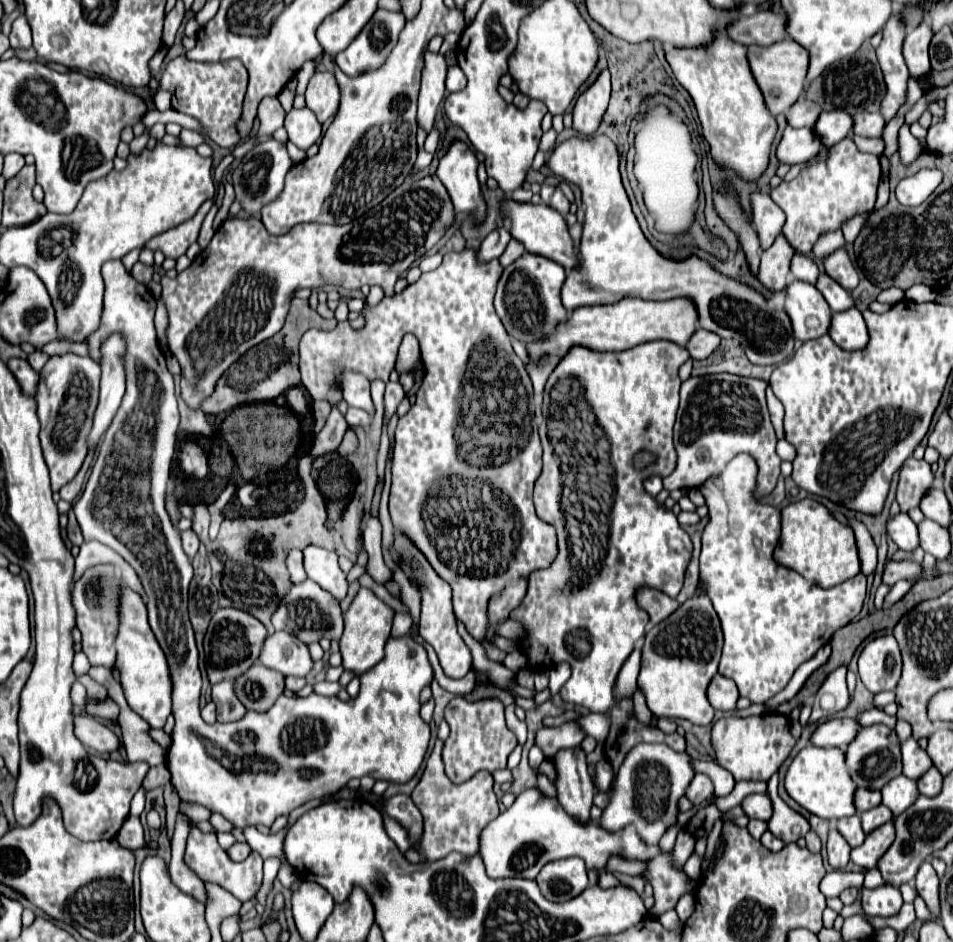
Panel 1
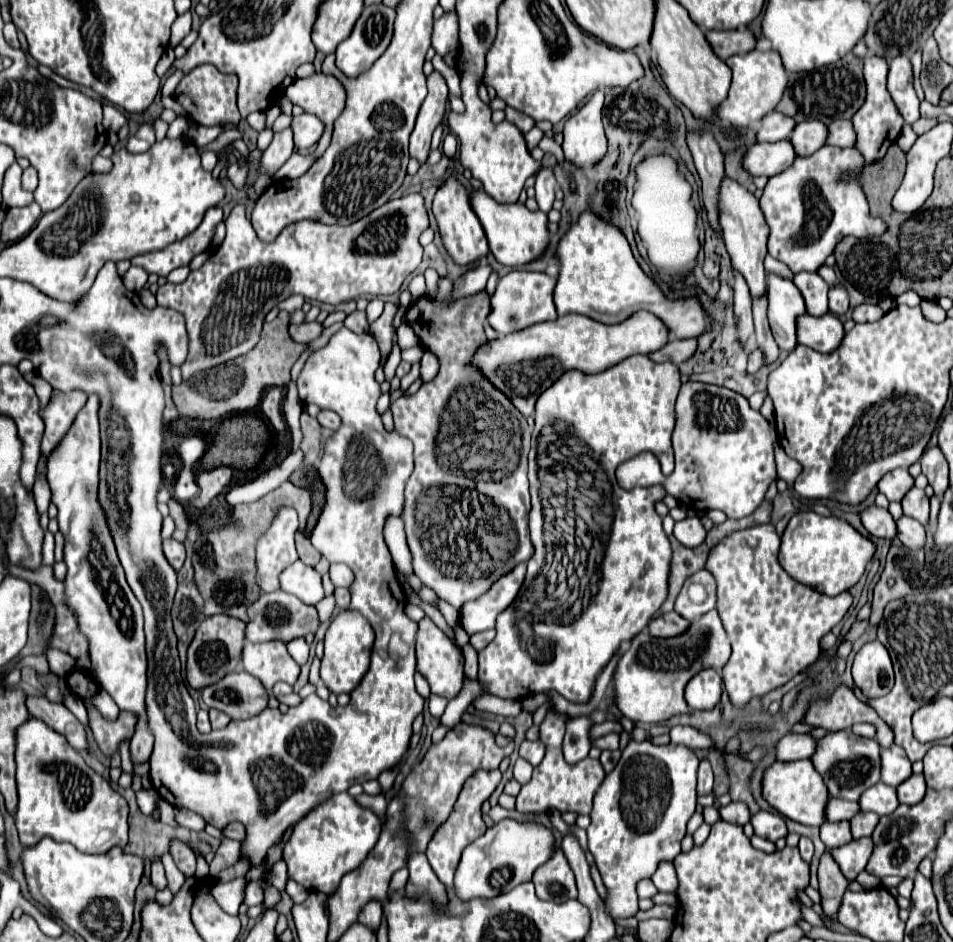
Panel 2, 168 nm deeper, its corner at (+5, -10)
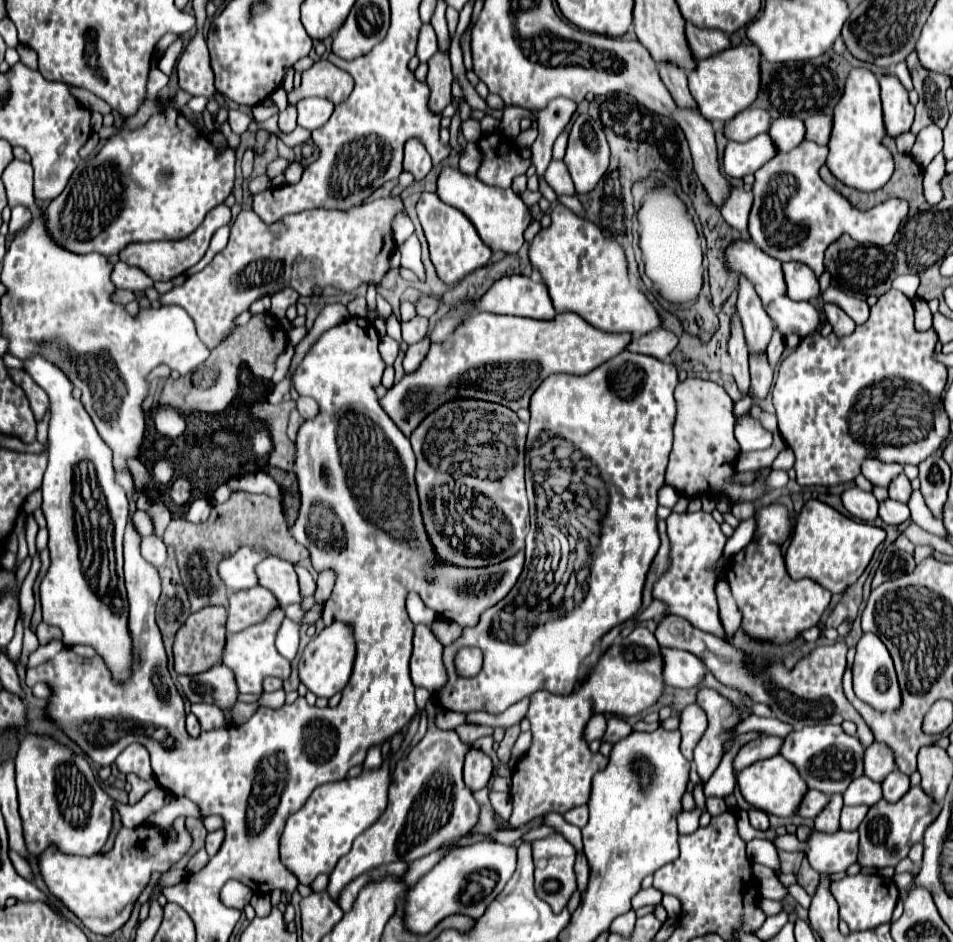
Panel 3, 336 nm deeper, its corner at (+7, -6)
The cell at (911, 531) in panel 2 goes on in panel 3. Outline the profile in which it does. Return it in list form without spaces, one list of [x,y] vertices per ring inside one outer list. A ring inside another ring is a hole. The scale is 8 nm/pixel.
[[[887,499],[885,503],[879,503],[879,517],[889,525],[901,525],[909,519],[909,507],[905,503]]]

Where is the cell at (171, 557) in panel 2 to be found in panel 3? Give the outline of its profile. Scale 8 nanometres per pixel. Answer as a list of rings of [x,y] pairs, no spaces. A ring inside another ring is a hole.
[[[149,535],[141,541],[141,553],[155,567],[161,567],[167,561],[167,545],[157,535]]]

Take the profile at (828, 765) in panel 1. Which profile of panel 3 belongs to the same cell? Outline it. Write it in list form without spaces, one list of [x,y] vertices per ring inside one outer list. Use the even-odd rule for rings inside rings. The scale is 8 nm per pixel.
[[[775,755],[771,759],[765,761],[757,761],[749,767],[745,767],[739,775],[737,775],[737,783],[739,789],[743,793],[743,797],[757,809],[777,815],[777,817],[791,817],[797,813],[799,803],[803,801],[803,795],[807,793],[807,783],[803,781],[803,777],[799,775],[799,771],[795,771],[793,763],[787,763],[787,759],[783,759],[781,755]]]

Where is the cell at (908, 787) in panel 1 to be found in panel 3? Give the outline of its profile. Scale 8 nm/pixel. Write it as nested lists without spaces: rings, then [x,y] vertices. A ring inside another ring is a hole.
[[[859,777],[847,787],[843,797],[845,797],[845,805],[867,805],[867,807],[871,807],[883,799],[881,783],[875,783],[867,777]]]

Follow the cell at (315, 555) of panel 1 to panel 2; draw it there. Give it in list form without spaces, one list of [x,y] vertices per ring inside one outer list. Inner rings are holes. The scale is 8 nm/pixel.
[[[301,561],[281,571],[279,583],[281,583],[281,591],[299,597],[307,605],[315,605],[317,601],[323,599],[321,575],[313,567],[307,567]]]

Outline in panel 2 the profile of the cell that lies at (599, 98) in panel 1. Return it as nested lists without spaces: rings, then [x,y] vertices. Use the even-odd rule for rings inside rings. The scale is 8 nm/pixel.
[[[595,91],[593,97],[577,111],[577,115],[569,117],[569,121],[565,123],[563,129],[563,151],[565,151],[565,159],[569,163],[573,163],[575,167],[595,167],[603,155],[607,153],[607,137],[603,131],[603,121],[601,121],[601,109],[603,109],[603,91]]]

